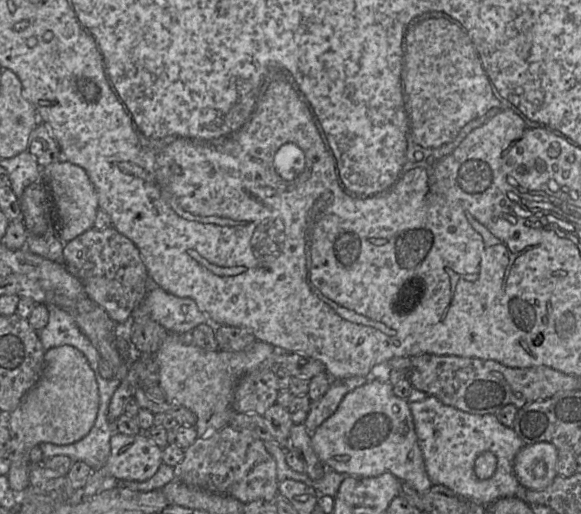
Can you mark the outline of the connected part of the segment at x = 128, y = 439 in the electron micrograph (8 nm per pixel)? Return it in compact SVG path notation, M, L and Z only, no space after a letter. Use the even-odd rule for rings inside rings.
M115 432L111 437L110 445L111 453L106 465L98 471L93 471L81 491L82 496L92 497L96 495L104 489L107 483L116 483L123 480L147 481L155 475L163 463L163 449L158 447L144 432L136 435L125 435Z

